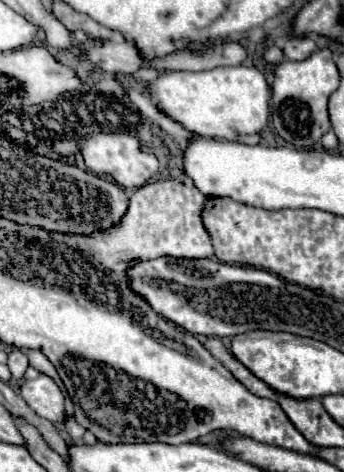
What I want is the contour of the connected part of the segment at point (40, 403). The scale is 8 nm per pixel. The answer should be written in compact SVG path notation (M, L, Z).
M39 374L39 378L35 378L35 380L25 380L21 384L21 396L35 410L37 416L41 416L53 424L65 422L63 392L49 376Z

